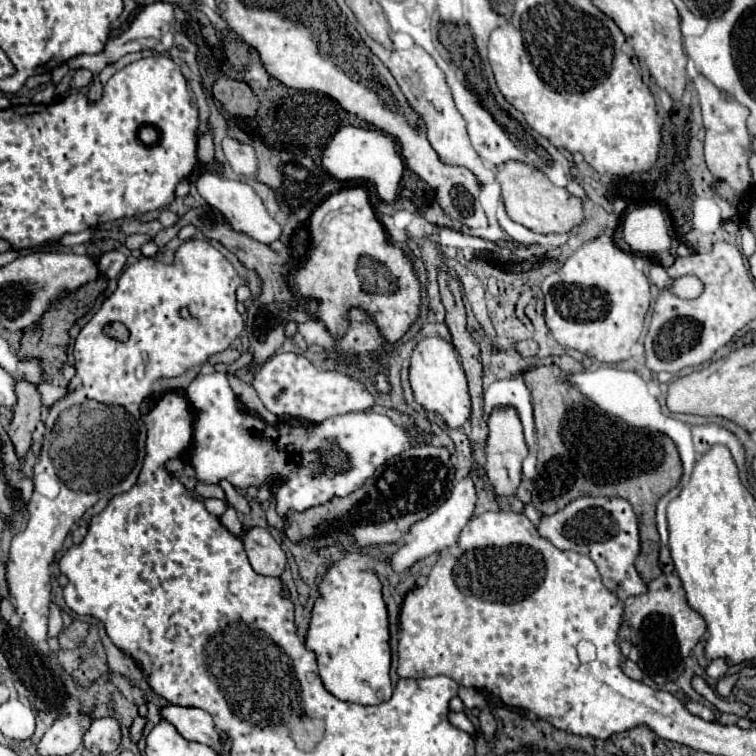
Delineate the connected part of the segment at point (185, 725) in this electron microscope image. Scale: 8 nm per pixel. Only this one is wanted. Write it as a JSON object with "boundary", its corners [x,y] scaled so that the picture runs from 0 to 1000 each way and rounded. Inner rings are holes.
{"boundary":[[[222,933],[214,938],[214,948],[225,954],[235,964],[235,970],[249,980],[262,980],[280,991],[286,991],[288,985],[294,988],[294,978],[283,962],[280,948],[272,940],[259,935]]]}

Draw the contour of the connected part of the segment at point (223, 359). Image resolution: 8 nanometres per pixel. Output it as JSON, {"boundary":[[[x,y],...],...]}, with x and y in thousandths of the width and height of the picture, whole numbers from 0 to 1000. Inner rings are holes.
{"boundary":[[[299,462],[299,464],[294,464],[294,467],[280,470],[275,478],[278,478],[280,483],[286,483],[286,480],[299,480],[299,483],[304,483],[304,480],[310,480],[315,472],[317,472],[317,467],[315,467],[312,462]]]}

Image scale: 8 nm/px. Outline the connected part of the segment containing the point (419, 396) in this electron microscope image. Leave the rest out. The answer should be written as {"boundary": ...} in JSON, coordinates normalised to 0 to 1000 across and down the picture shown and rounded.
{"boundary":[[[563,446],[558,448],[548,467],[542,483],[542,509],[548,517],[550,533],[556,533],[563,544],[579,546],[593,567],[611,567],[622,557],[622,522],[616,509],[614,488],[606,478],[601,456],[582,448],[582,446]]]}

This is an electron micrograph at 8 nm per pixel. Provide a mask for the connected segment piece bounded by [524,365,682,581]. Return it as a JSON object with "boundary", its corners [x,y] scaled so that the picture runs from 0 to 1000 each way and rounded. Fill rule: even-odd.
{"boundary":[[[735,483],[709,485],[693,493],[693,507],[704,520],[706,536],[706,554],[709,554],[709,575],[712,575],[712,626],[706,634],[704,649],[704,668],[717,676],[720,681],[730,681],[741,676],[746,668],[759,663],[765,655],[786,655],[786,657],[823,657],[828,660],[847,692],[847,731],[841,739],[841,753],[852,769],[860,769],[873,761],[870,750],[870,726],[873,713],[865,692],[865,671],[876,655],[892,647],[902,631],[902,612],[897,607],[897,597],[886,581],[870,573],[857,570],[839,570],[825,560],[804,554],[802,546],[791,544],[786,533],[780,533],[765,515],[754,512],[749,496]]]}

